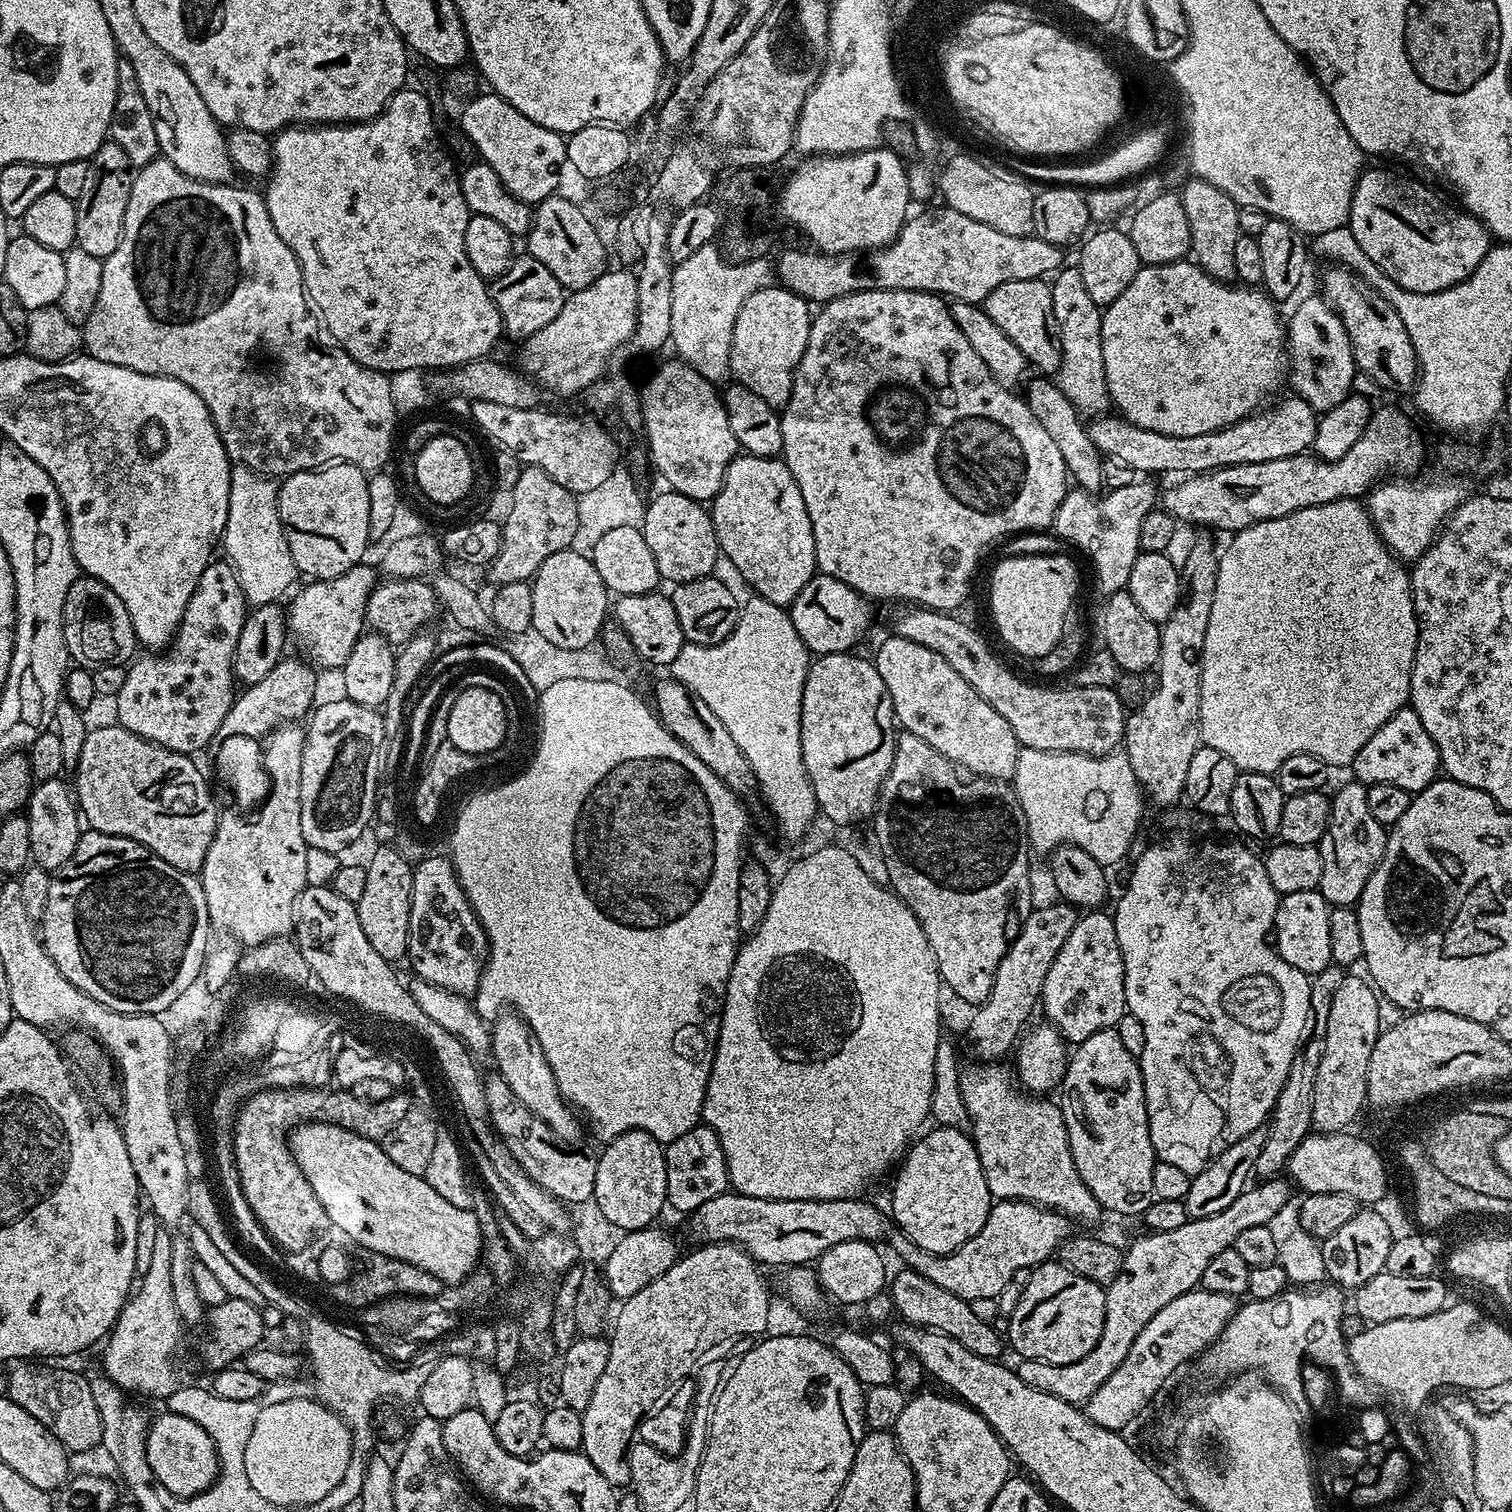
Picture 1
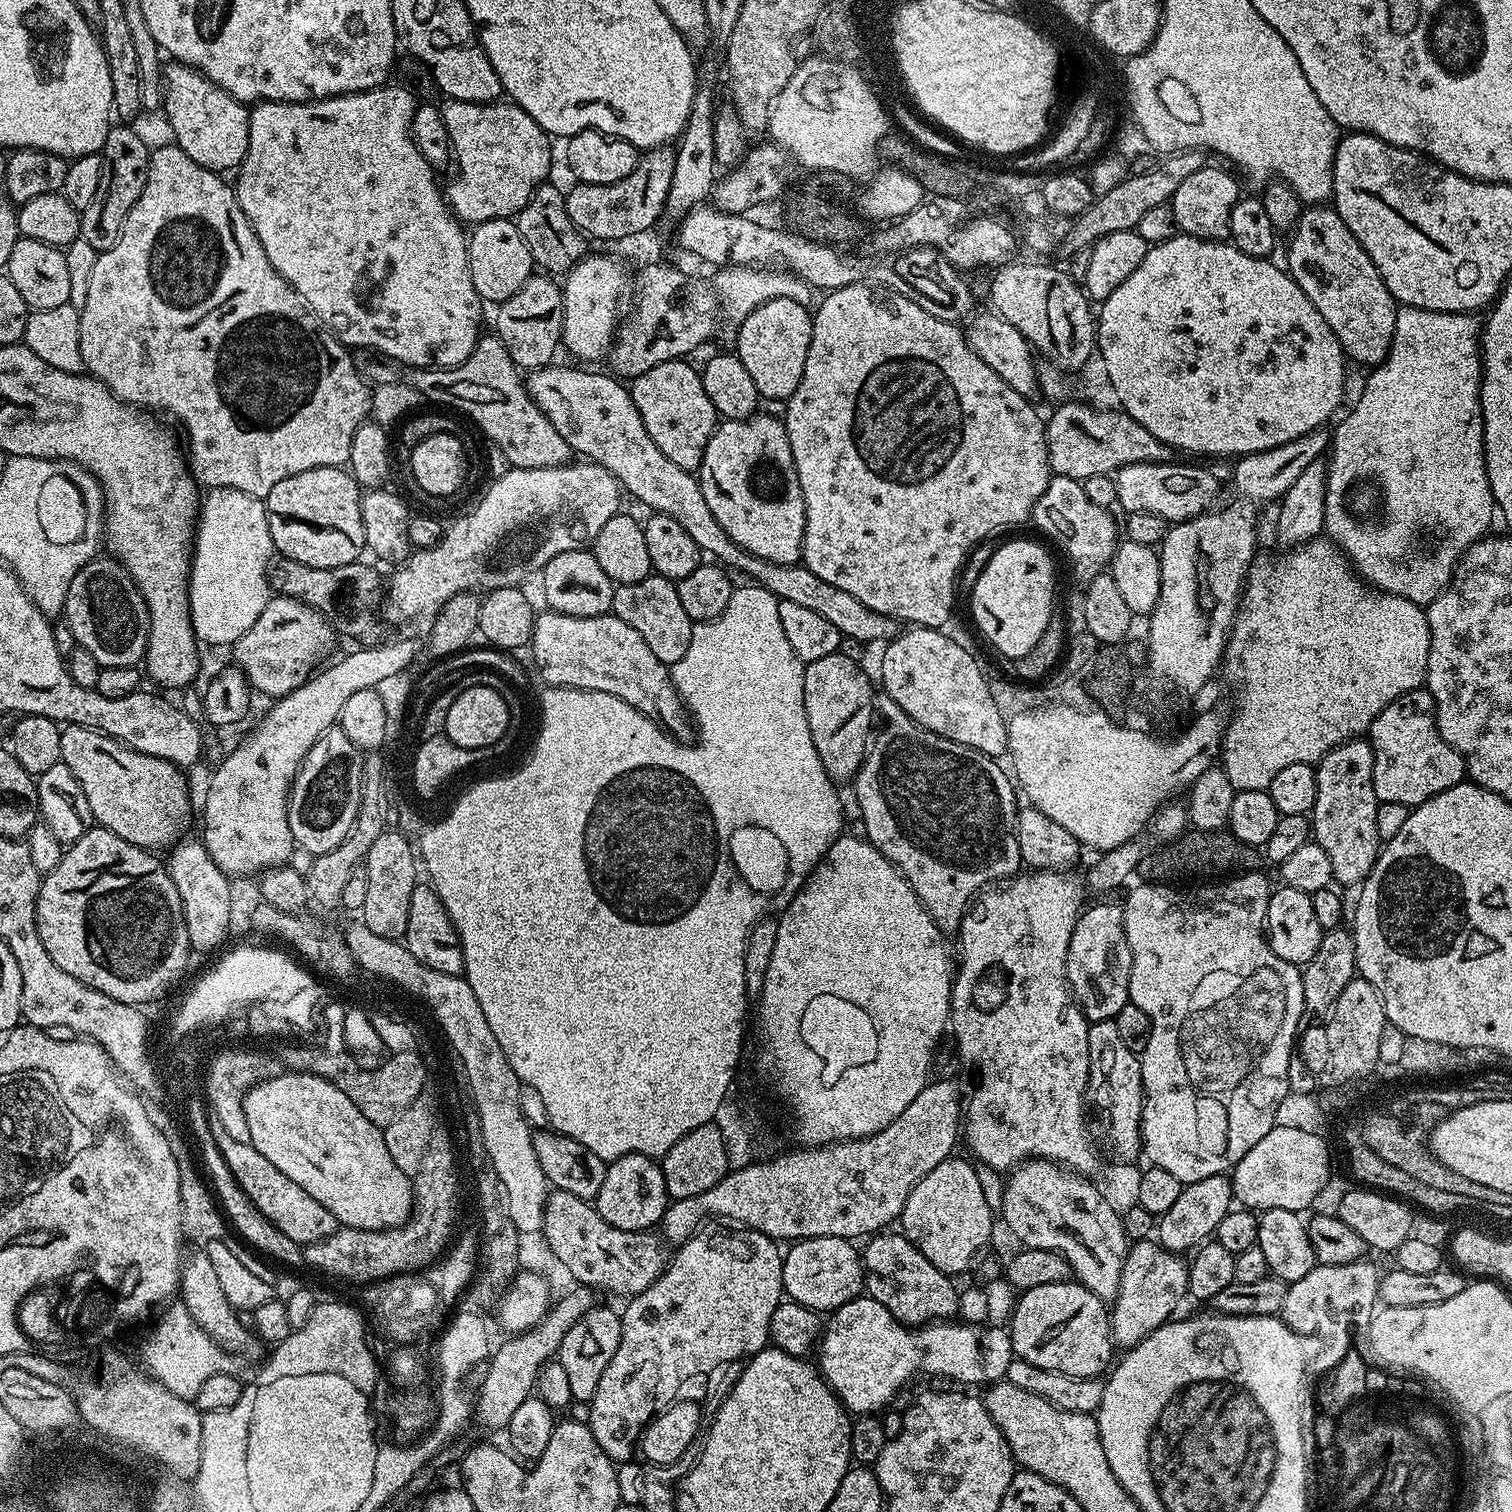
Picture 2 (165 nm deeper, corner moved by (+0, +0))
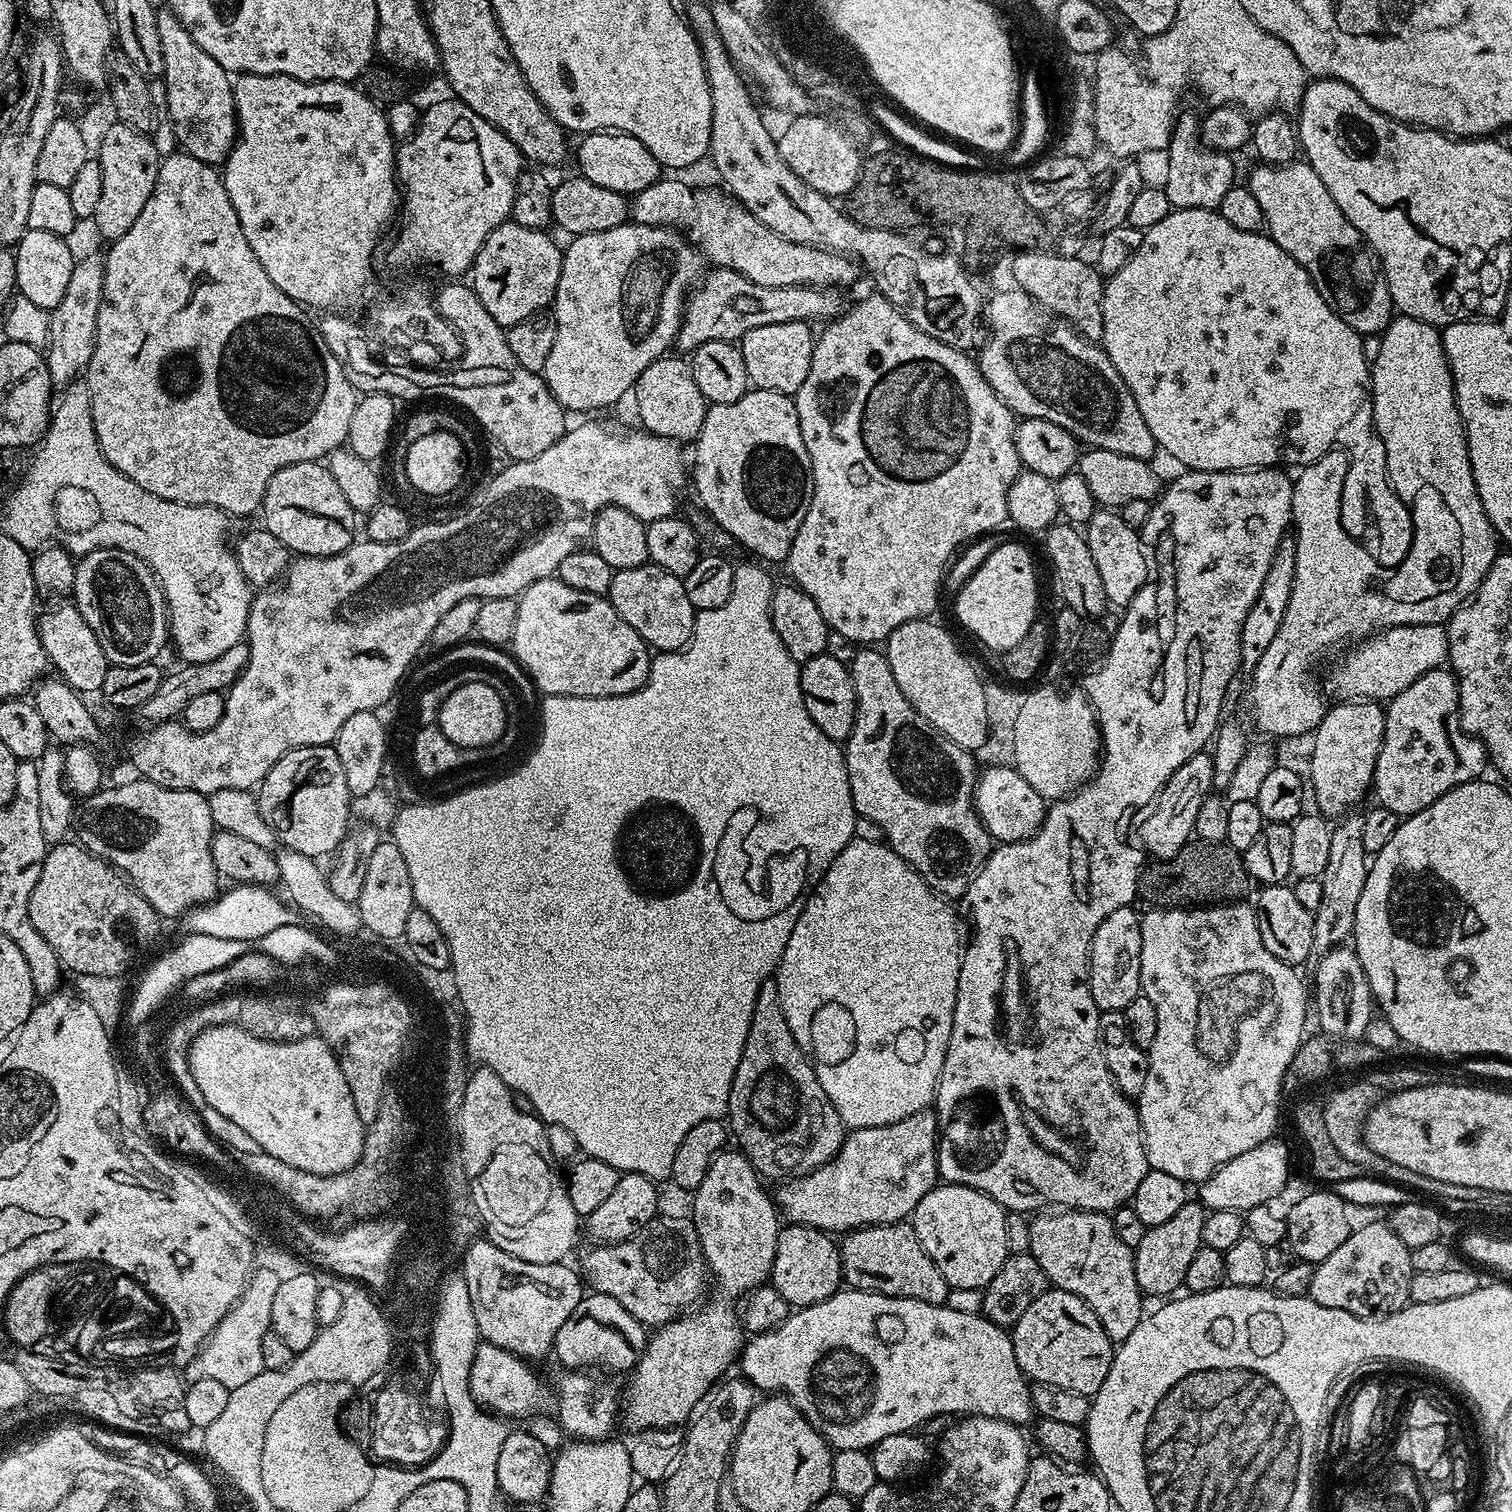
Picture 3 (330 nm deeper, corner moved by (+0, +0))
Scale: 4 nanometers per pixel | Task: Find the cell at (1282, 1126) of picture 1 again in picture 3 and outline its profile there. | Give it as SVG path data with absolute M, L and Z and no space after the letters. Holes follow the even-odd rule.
M1345 815L1335 825L1330 838L1330 855L1326 861L1326 870L1318 877L1322 882L1322 902L1312 918L1314 942L1308 955L1308 960L1312 962L1319 961L1330 950L1341 947L1347 941L1344 939L1349 939L1354 930L1354 918L1358 914L1358 898L1362 898L1362 886L1366 886L1370 863L1370 854L1366 846L1362 846L1364 816L1356 815Z

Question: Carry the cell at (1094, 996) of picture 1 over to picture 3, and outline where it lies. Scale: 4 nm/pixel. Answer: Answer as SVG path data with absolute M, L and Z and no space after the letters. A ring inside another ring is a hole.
M1135 907L1119 908L1114 910L1094 930L1092 939L1092 949L1088 959L1088 981L1090 982L1090 994L1094 994L1094 1002L1098 1005L1101 1012L1123 1013L1130 1002L1134 1002L1136 996L1141 995L1140 971L1142 970L1142 930L1140 929L1141 913L1135 912Z

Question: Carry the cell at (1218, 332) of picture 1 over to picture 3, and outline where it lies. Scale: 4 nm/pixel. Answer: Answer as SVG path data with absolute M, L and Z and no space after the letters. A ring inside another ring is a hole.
M1178 208L1169 212L1166 218L1162 218L1162 222L1158 222L1158 226L1150 226L1146 229L1142 238L1142 246L1138 246L1138 250L1134 250L1134 258L1130 258L1130 262L1126 262L1126 266L1122 266L1122 270L1118 270L1118 274L1107 277L1104 285L1104 301L1102 302L1102 326L1104 327L1102 351L1107 354L1110 362L1114 362L1114 370L1118 370L1118 374L1122 374L1130 394L1134 394L1134 402L1138 402L1138 410L1142 410L1142 418L1146 418L1146 426L1150 426L1150 434L1154 434L1157 445L1163 451L1165 448L1178 463L1184 464L1180 466L1194 472L1242 472L1254 468L1288 466L1284 464L1296 464L1295 466L1312 464L1327 452L1333 451L1336 429L1345 420L1348 420L1349 416L1352 416L1352 412L1355 412L1356 405L1360 404L1361 391L1370 388L1370 356L1369 353L1364 353L1365 337L1350 326L1346 326L1346 322L1342 322L1340 315L1330 306L1326 306L1326 302L1322 298L1322 294L1318 294L1310 274L1306 274L1306 270L1302 270L1302 266L1298 266L1298 262L1294 262L1294 258L1290 258L1290 254L1286 254L1286 250L1282 250L1282 246L1278 246L1271 236L1264 232L1238 230L1238 226L1226 222L1226 218L1222 218L1222 214L1218 210L1210 208Z

